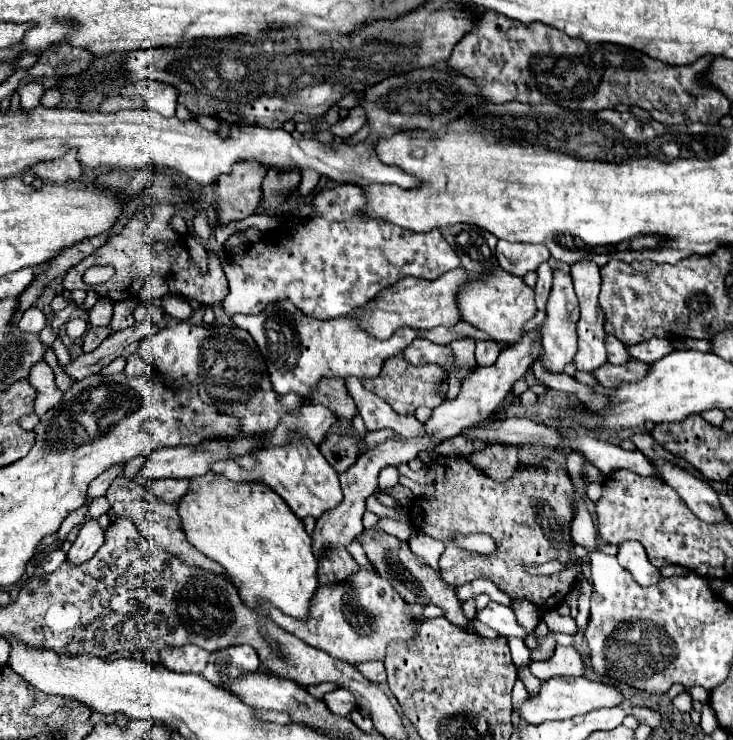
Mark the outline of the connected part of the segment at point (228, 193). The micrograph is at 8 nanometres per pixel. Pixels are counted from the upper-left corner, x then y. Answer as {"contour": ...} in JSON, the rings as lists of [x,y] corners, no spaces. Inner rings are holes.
{"contour":[[[244,159],[234,163],[232,173],[220,175],[216,181],[216,207],[220,219],[244,219],[254,213],[258,201],[262,199],[262,179],[266,177],[266,167],[254,159]]]}

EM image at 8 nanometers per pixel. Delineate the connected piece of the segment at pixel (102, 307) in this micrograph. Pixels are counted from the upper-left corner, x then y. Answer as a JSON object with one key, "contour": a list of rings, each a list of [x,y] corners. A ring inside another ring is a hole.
{"contour":[[[98,299],[98,303],[90,309],[88,321],[92,327],[106,327],[112,321],[112,301]]]}

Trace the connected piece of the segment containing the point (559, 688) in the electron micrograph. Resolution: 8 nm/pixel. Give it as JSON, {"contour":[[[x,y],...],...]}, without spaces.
{"contour":[[[552,677],[548,681],[542,681],[542,689],[538,697],[530,697],[514,713],[528,723],[544,723],[556,719],[572,719],[576,715],[584,715],[600,707],[618,707],[624,701],[626,697],[616,685],[604,681],[590,681],[588,677]]]}

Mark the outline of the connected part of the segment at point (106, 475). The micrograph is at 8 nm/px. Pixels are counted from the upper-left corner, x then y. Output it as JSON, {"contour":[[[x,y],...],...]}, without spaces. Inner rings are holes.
{"contour":[[[114,465],[114,467],[110,467],[108,471],[104,471],[100,477],[96,477],[96,479],[90,483],[90,487],[88,487],[88,497],[86,497],[86,505],[90,505],[90,503],[92,503],[94,499],[98,499],[98,497],[104,497],[106,489],[110,487],[110,481],[112,481],[114,477],[122,475],[122,467],[124,467],[124,465]]]}

